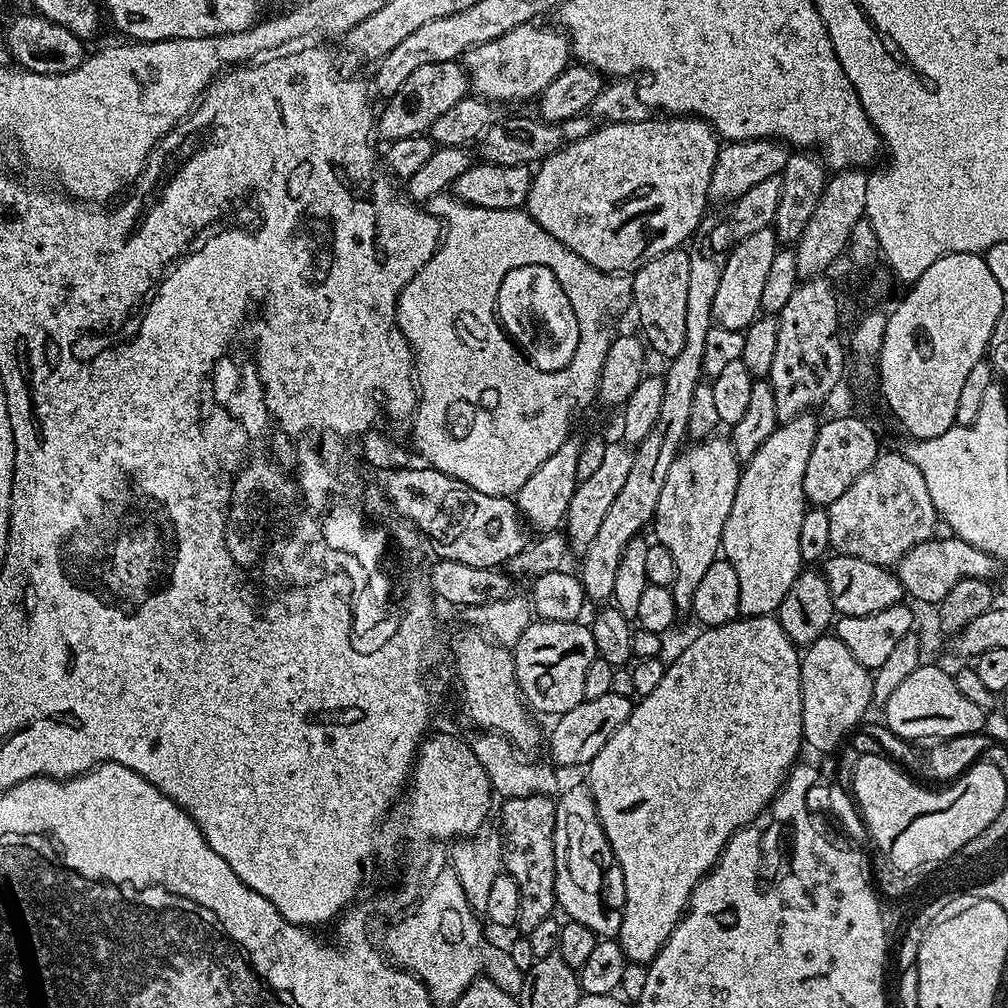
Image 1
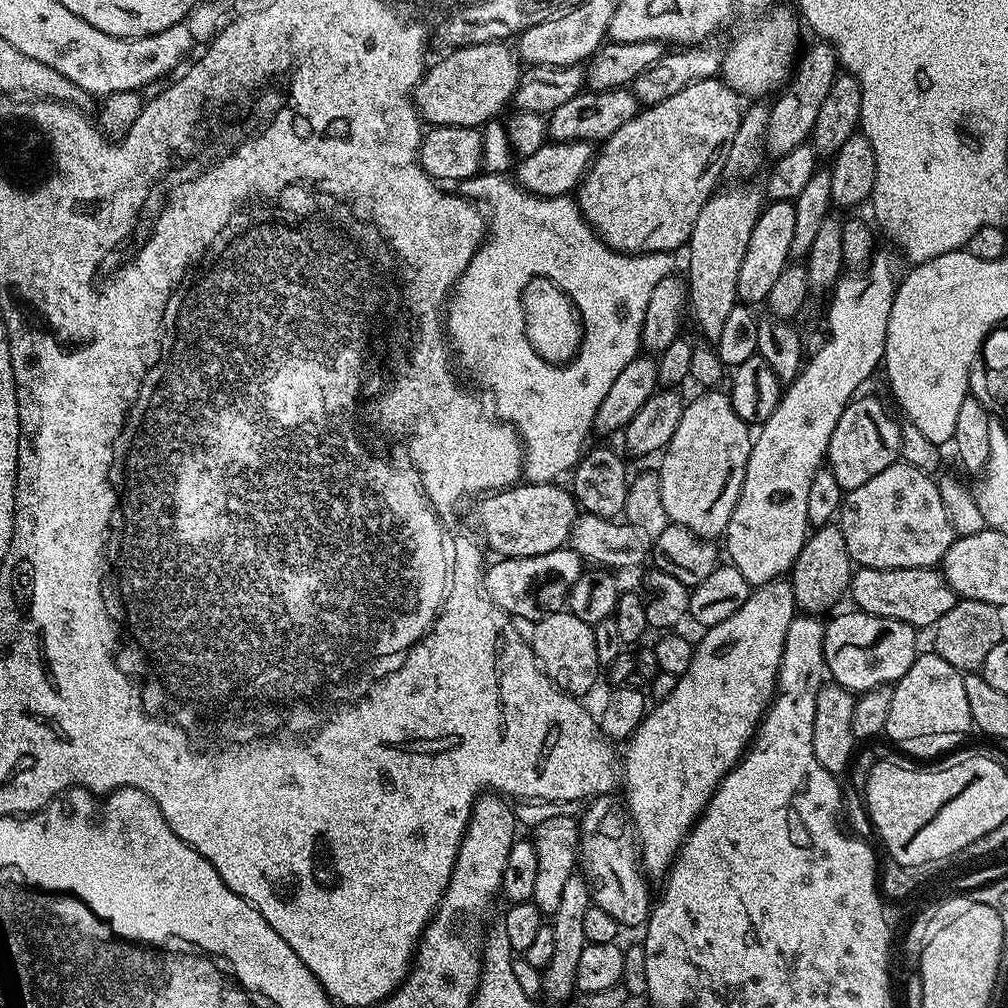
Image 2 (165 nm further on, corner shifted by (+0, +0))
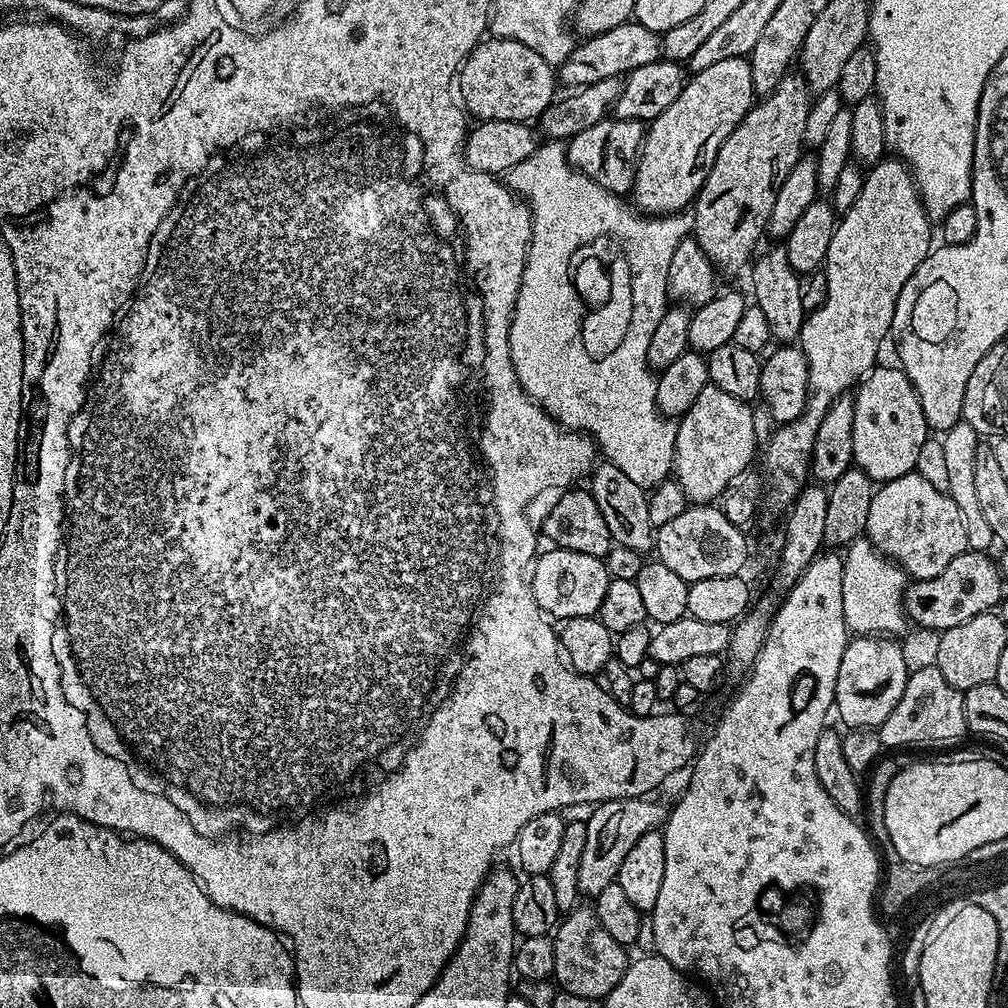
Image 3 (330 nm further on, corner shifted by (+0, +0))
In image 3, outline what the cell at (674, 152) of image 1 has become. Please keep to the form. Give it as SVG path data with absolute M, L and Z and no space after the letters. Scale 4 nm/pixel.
M745 57L726 58L726 62L714 62L714 66L706 66L706 70L687 77L682 94L674 98L674 103L666 106L658 118L654 118L644 134L644 146L640 159L636 161L636 177L632 183L630 200L641 213L650 216L670 216L673 212L683 212L695 201L702 190L710 170L714 166L714 158L718 158L718 150L732 131L742 122L742 118L754 106L754 93L750 66Z

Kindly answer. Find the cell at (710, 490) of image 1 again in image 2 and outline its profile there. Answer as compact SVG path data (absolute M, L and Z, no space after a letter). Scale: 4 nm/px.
M720 390L703 391L706 393L685 405L681 422L662 452L664 461L658 466L669 521L705 538L723 537L728 530L754 439L749 424L734 414L731 397L716 391Z

